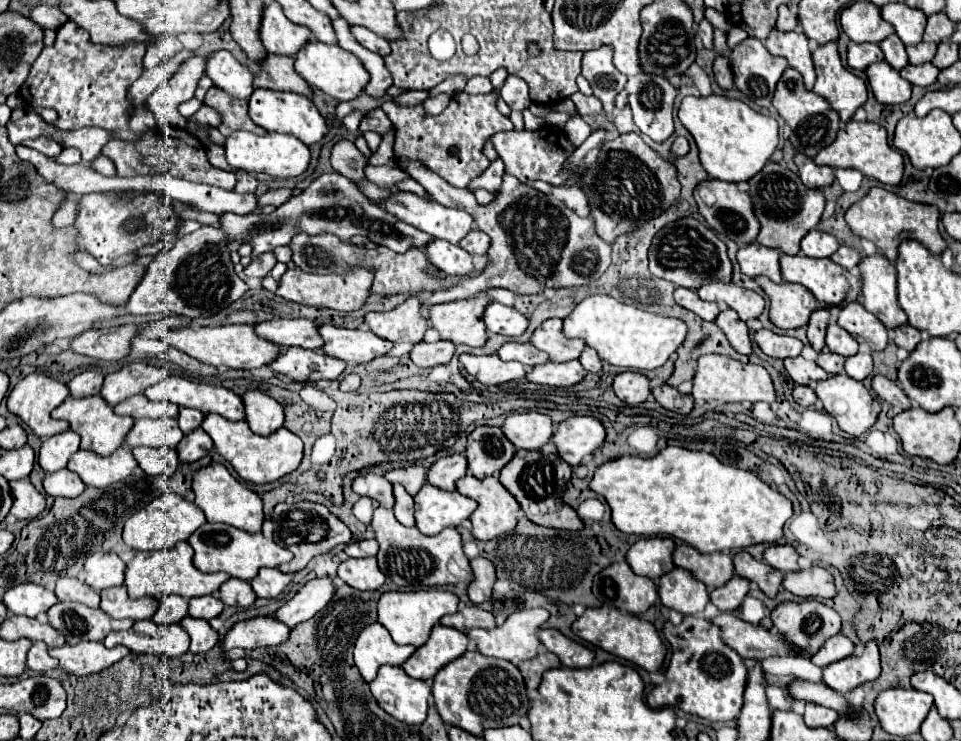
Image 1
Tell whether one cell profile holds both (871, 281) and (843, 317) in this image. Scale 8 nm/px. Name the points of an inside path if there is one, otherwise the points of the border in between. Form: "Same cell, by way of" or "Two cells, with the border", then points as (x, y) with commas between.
Two cells, with the border (860, 301), (862, 303), (862, 306), (866, 307), (866, 310), (873, 312), (883, 322), (883, 325), (886, 326), (886, 328), (889, 328), (890, 330)

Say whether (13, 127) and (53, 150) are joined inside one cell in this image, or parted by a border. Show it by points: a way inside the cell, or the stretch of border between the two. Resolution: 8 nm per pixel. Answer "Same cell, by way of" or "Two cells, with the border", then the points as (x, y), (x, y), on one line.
Two cells, with the border (24, 143), (26, 140), (36, 139), (39, 137), (52, 137)

